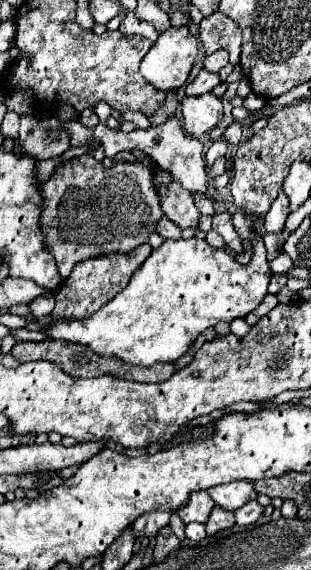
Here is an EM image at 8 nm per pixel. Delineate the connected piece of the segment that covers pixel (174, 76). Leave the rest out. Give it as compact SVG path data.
M186 26L170 28L158 36L158 42L142 60L140 72L158 90L178 90L188 80L196 52L198 40Z

